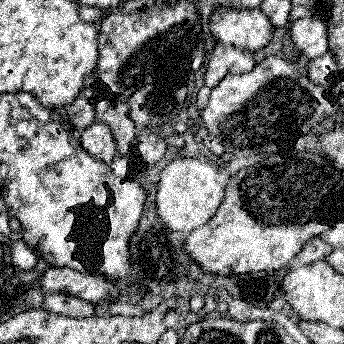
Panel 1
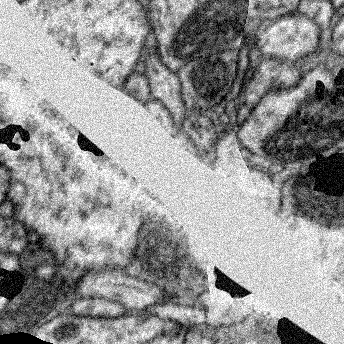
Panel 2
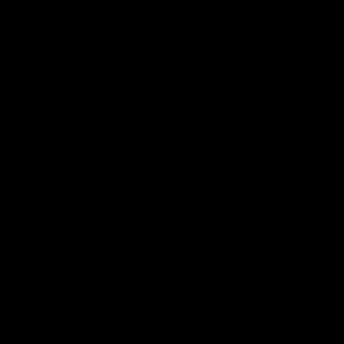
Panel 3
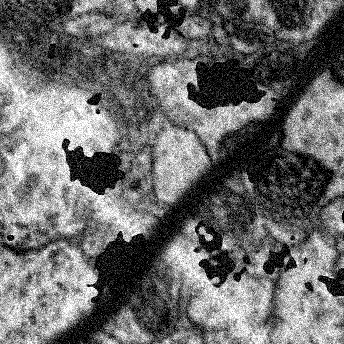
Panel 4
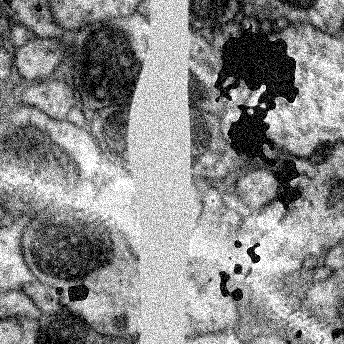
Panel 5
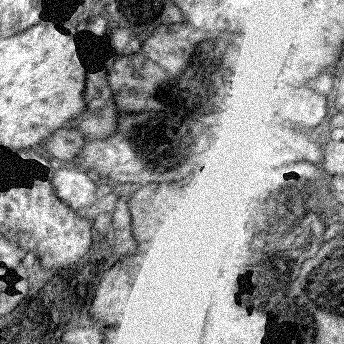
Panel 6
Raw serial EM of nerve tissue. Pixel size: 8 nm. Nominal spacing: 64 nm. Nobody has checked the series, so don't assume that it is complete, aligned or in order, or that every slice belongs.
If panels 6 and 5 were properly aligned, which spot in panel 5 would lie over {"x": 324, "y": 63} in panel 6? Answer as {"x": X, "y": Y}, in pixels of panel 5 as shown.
{"x": 21, "y": 12}

